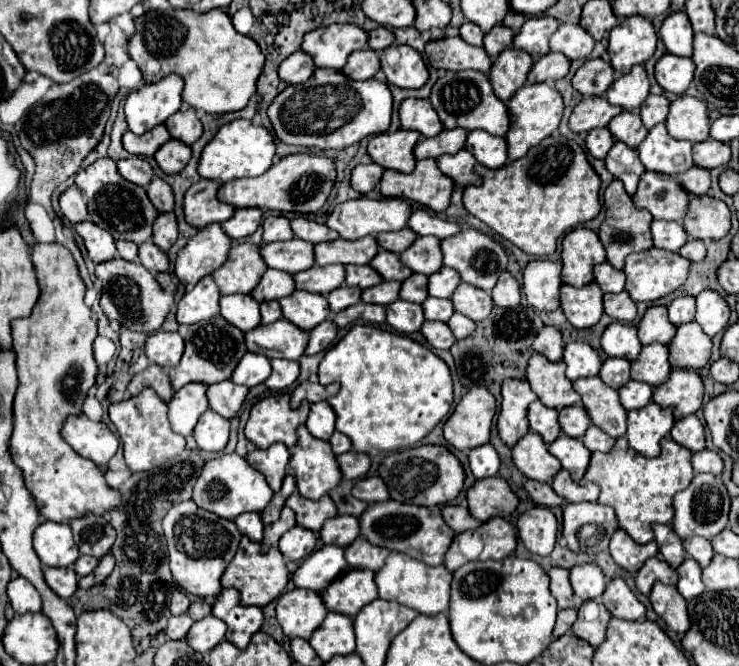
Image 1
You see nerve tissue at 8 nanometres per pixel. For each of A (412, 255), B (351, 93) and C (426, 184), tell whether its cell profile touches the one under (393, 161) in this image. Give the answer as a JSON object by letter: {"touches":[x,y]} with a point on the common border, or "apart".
{"A":"apart","B":{"touches":[378,133]},"C":{"touches":[402,171]}}

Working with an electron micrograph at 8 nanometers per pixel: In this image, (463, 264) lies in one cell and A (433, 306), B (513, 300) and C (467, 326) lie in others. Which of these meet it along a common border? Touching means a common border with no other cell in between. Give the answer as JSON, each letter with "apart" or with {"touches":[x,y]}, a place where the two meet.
{"A":"apart","B":{"touches":[497,280]},"C":"apart"}

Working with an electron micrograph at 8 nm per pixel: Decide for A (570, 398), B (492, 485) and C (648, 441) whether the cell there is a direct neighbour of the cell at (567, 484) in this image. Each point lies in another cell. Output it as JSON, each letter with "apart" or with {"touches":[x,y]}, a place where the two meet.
{"A":"apart","B":"apart","C":"apart"}

